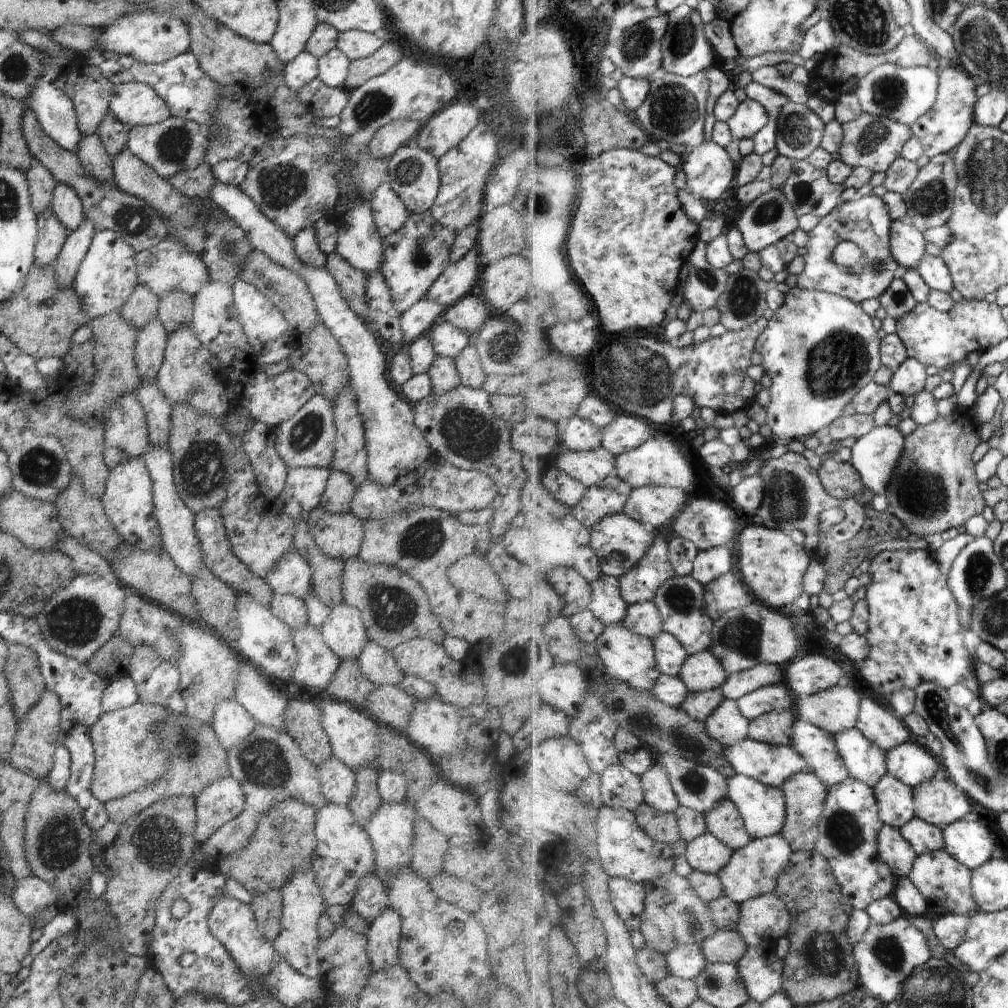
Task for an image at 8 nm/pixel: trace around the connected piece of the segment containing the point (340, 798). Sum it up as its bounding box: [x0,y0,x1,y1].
[317,756,356,806]

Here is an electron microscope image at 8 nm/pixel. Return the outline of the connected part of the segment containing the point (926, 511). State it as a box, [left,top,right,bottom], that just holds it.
[888,406,986,538]

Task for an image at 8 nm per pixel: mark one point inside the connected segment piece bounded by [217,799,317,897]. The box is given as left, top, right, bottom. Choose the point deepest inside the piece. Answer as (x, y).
(259, 870)

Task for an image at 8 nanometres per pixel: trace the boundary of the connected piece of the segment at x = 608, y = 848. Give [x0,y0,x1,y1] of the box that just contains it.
[592,805,676,884]

